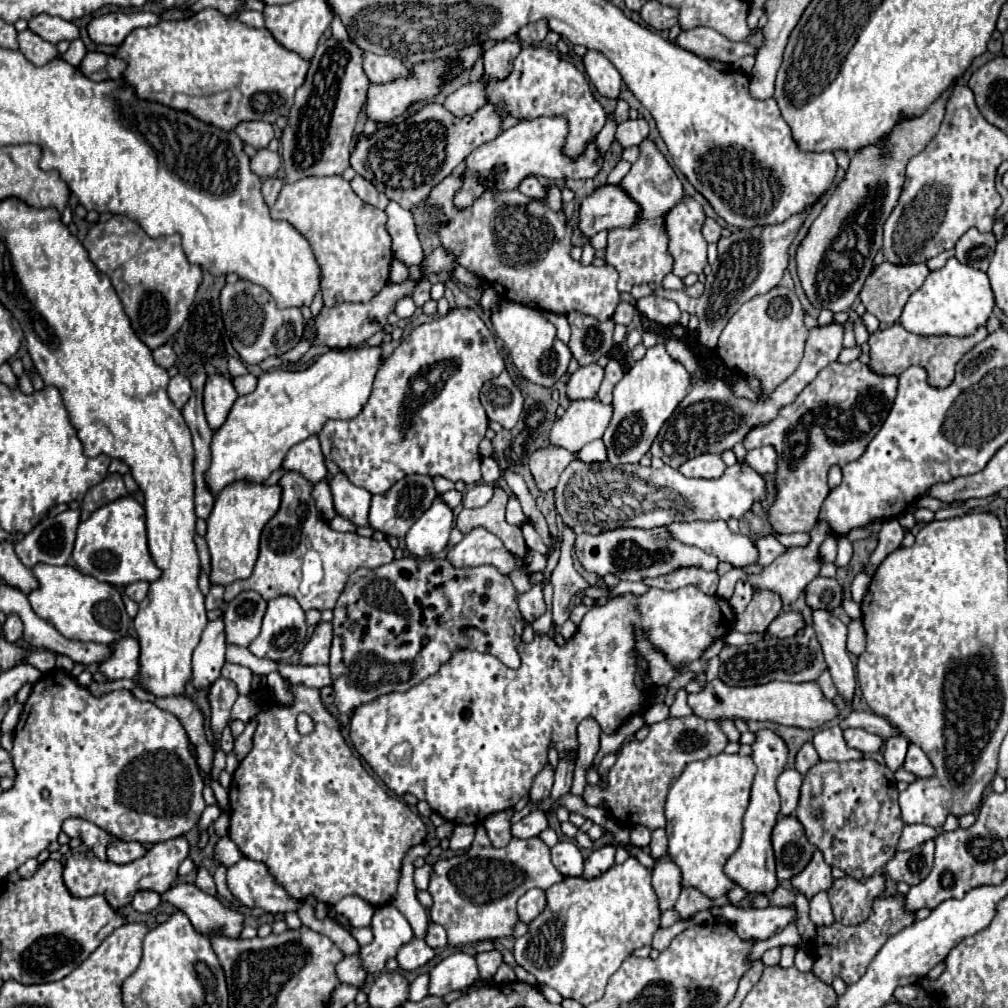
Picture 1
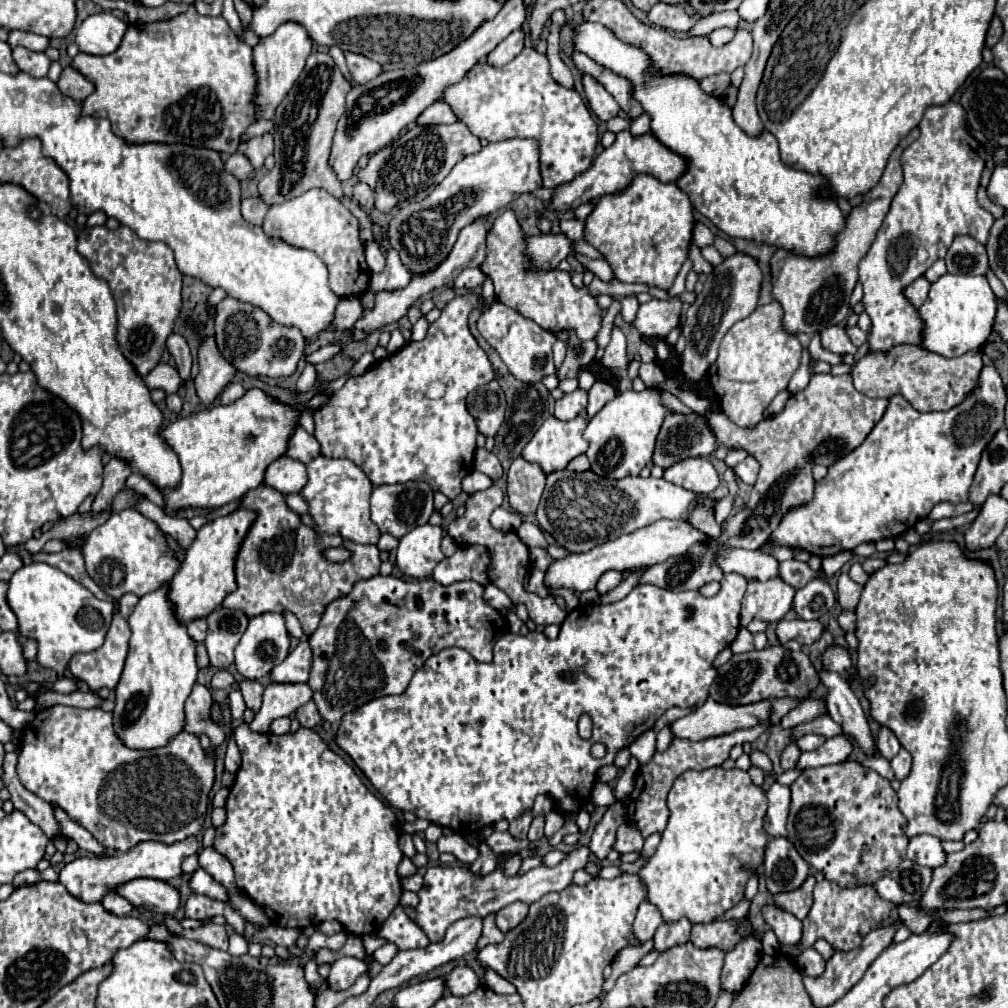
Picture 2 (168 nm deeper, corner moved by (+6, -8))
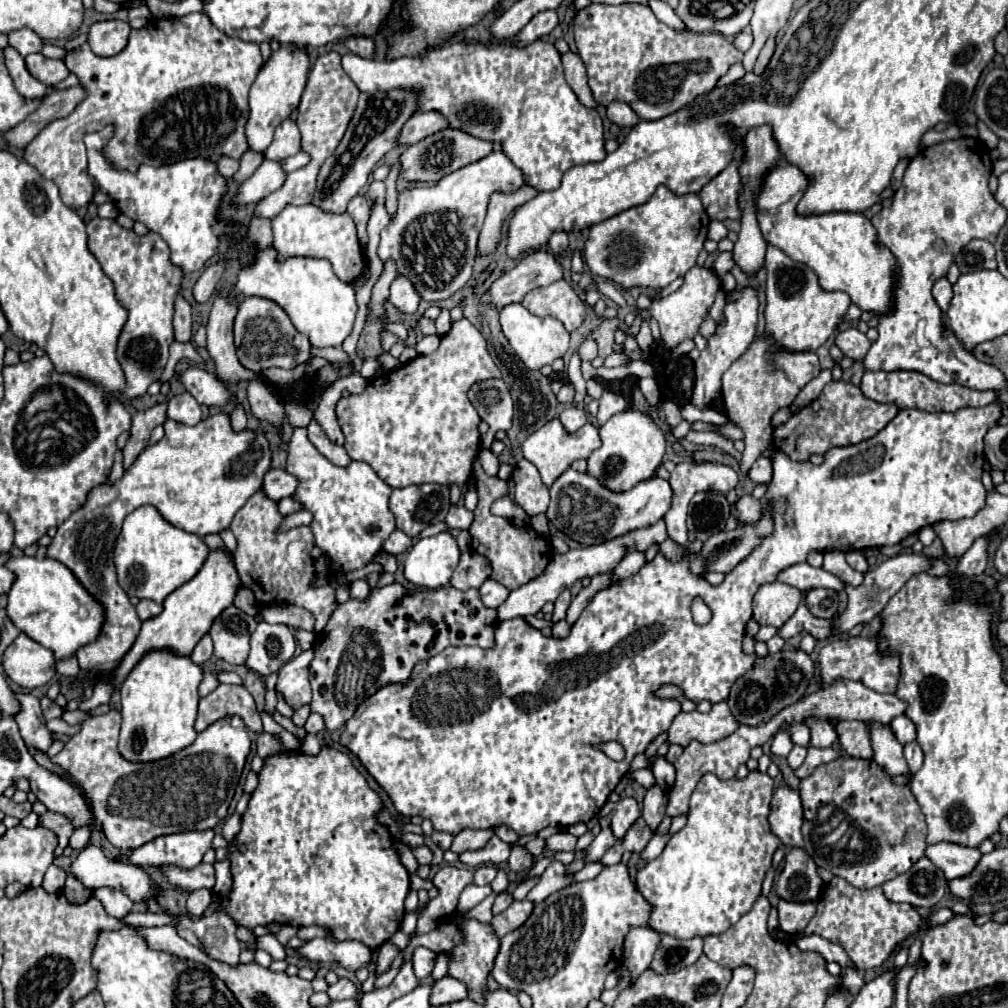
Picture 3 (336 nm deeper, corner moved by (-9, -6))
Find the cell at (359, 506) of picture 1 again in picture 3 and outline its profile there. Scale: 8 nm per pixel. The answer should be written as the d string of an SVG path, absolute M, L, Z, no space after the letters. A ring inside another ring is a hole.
M294 428L286 450L286 470L298 478L294 498L314 514L310 526L316 546L326 552L338 574L366 566L370 558L378 554L386 538L396 530L394 514L388 508L392 488L366 462L354 460L346 468L340 468L326 460L306 438L306 428Z

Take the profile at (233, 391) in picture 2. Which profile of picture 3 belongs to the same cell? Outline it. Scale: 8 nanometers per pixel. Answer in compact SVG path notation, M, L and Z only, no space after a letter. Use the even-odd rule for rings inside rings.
M236 404L234 412L232 412L232 428L238 432L238 430L244 430L246 428L246 420L248 420L248 412L244 410L242 404Z

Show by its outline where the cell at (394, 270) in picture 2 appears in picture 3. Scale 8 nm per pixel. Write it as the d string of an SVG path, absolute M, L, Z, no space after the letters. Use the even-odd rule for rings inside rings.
M402 274L398 278L394 278L392 286L390 286L390 302L406 314L414 314L418 304L420 304L420 294L416 294L416 288L412 286L412 282L408 282L408 278L404 278Z

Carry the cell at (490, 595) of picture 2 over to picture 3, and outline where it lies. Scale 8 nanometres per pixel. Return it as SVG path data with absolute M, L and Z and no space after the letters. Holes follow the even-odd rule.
M488 578L480 586L480 598L482 598L484 606L488 606L488 608L498 608L504 602L504 598L508 598L508 594L510 594L510 590L492 578Z

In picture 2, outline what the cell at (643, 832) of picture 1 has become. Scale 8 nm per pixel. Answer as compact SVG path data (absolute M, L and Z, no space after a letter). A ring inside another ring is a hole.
M633 822L621 824L621 828L617 830L613 850L617 850L619 854L627 854L627 852L635 852L635 850L641 850L641 848L643 848L643 836L639 834L637 826Z

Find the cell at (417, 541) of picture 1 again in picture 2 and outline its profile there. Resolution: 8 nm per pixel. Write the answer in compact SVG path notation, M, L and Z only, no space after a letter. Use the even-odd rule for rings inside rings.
M423 524L405 534L397 548L397 568L411 578L429 578L433 568L445 558L441 552L441 538L441 528L431 524Z

